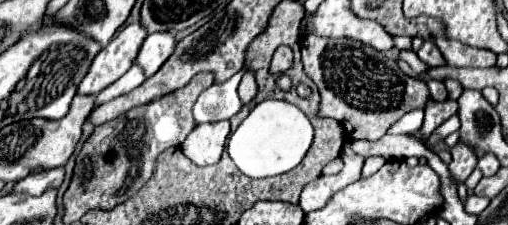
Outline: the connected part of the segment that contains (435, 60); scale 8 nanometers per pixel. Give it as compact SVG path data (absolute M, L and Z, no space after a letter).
M423 42L423 46L417 50L417 56L429 64L430 67L445 66L447 62L441 58L441 52L439 48L433 44L433 42Z

